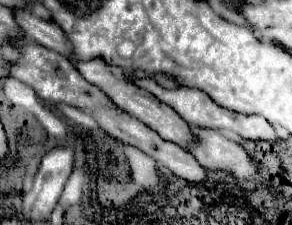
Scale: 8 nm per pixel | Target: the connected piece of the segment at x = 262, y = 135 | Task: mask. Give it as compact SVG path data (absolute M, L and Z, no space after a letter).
M132 77L132 83L146 89L148 93L152 93L158 101L170 105L186 123L190 123L192 127L208 127L208 129L220 129L232 137L240 137L240 139L264 139L264 141L276 141L276 133L270 127L270 123L260 117L260 115L244 115L244 113L236 113L230 109L224 109L220 105L216 105L212 99L208 99L206 93L200 93L198 89L186 89L186 87L176 87L176 89L166 89L162 85L158 85L152 77Z

